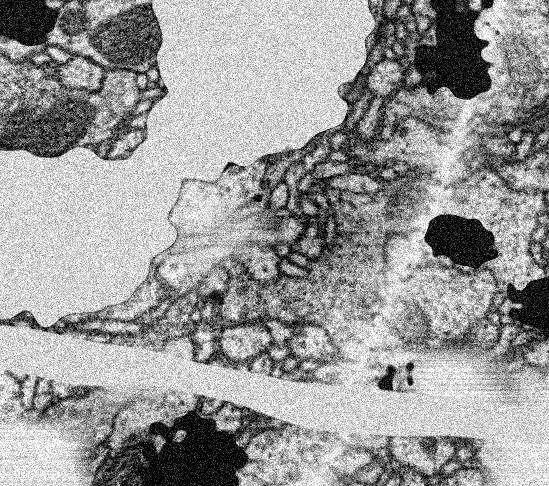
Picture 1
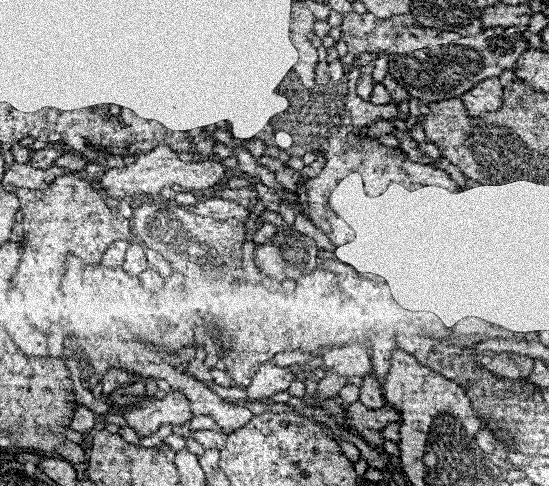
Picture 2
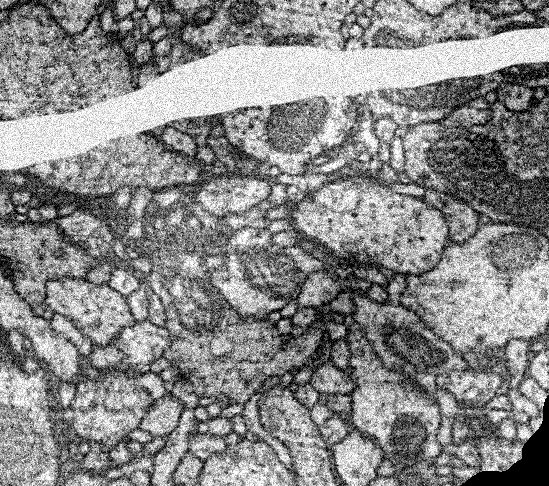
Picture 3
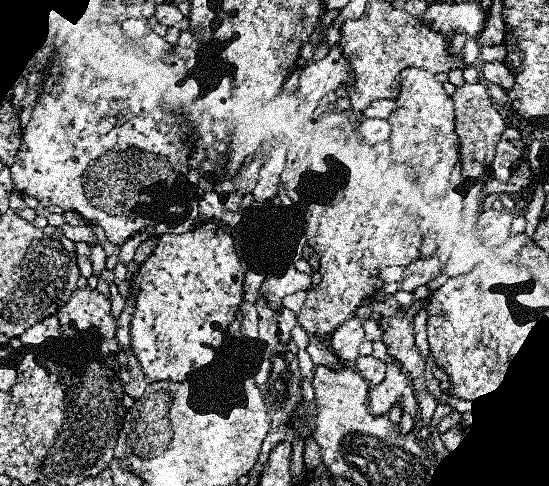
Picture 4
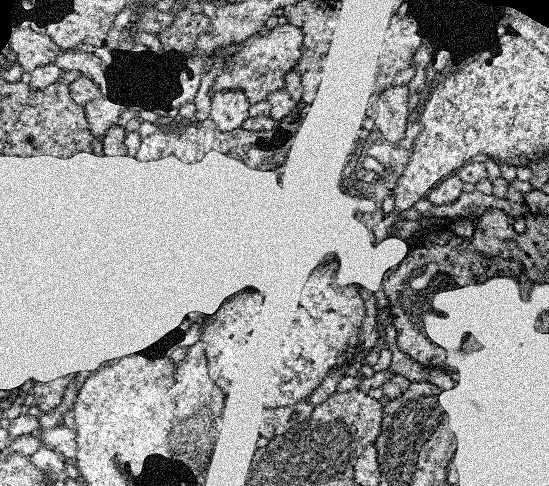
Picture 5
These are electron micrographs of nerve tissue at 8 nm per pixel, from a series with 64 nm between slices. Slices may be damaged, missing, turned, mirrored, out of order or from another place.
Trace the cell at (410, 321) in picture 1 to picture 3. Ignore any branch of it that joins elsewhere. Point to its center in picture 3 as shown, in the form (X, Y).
(97, 311)

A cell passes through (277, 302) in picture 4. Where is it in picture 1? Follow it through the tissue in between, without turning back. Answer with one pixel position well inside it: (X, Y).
(261, 262)

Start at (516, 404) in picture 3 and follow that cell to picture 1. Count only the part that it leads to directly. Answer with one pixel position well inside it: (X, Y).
(41, 399)

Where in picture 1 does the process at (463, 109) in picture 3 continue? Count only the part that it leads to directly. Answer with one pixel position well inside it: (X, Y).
(77, 74)

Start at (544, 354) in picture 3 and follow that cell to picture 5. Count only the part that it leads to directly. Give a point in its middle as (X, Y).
(50, 464)

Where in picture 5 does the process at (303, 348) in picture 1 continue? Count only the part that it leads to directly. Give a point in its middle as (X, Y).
(112, 148)

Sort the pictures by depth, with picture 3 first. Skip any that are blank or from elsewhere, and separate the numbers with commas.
3, 5, 4, 2, 1

